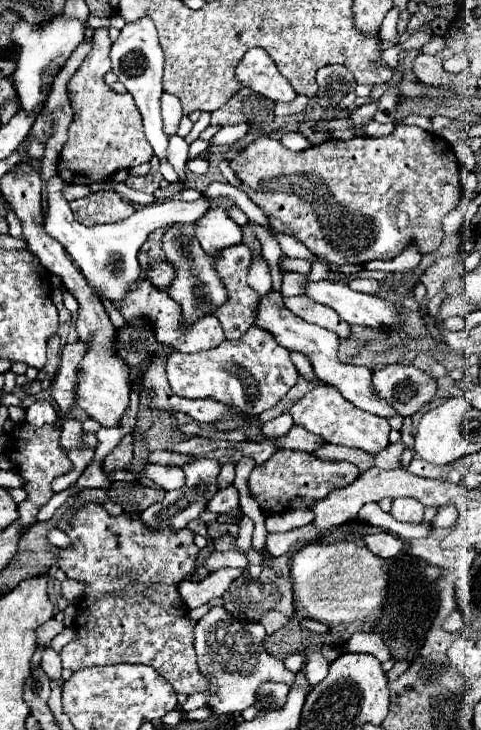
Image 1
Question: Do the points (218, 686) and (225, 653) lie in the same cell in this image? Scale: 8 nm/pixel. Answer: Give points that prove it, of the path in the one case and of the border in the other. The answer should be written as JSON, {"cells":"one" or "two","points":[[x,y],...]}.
{"cells":"one","points":[[220,670]]}

